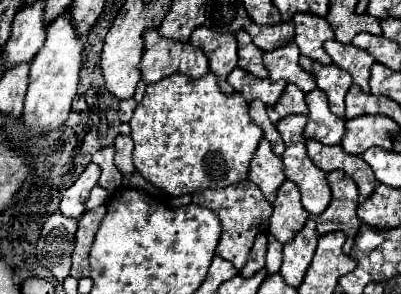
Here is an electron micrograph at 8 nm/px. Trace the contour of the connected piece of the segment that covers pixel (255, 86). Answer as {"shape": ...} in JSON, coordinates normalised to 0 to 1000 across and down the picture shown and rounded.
{"shape":[[[589,228],[589,235],[569,255],[564,276],[579,289],[579,303],[584,303],[589,316],[599,316],[599,323],[613,337],[613,350],[623,350],[623,344],[633,344],[633,337],[648,337],[648,344],[663,350],[668,364],[683,357],[683,350],[698,337],[703,310],[708,310],[708,296],[713,296],[708,276],[688,276],[688,282],[683,282],[683,276],[673,276],[673,269],[643,269],[643,262],[633,262],[633,255],[623,255],[618,241],[599,235],[599,228]]]}

